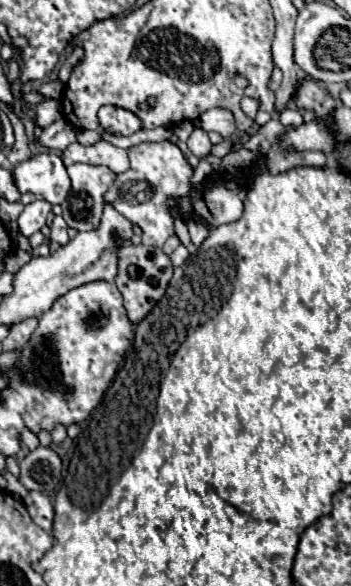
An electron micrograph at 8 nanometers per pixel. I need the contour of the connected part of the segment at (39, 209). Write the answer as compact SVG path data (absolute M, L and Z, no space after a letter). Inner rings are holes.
M37 199L33 203L29 203L23 213L19 215L17 223L19 223L19 231L29 237L33 235L35 231L43 229L45 223L47 223L47 215L51 213L51 205L45 201L45 199Z

